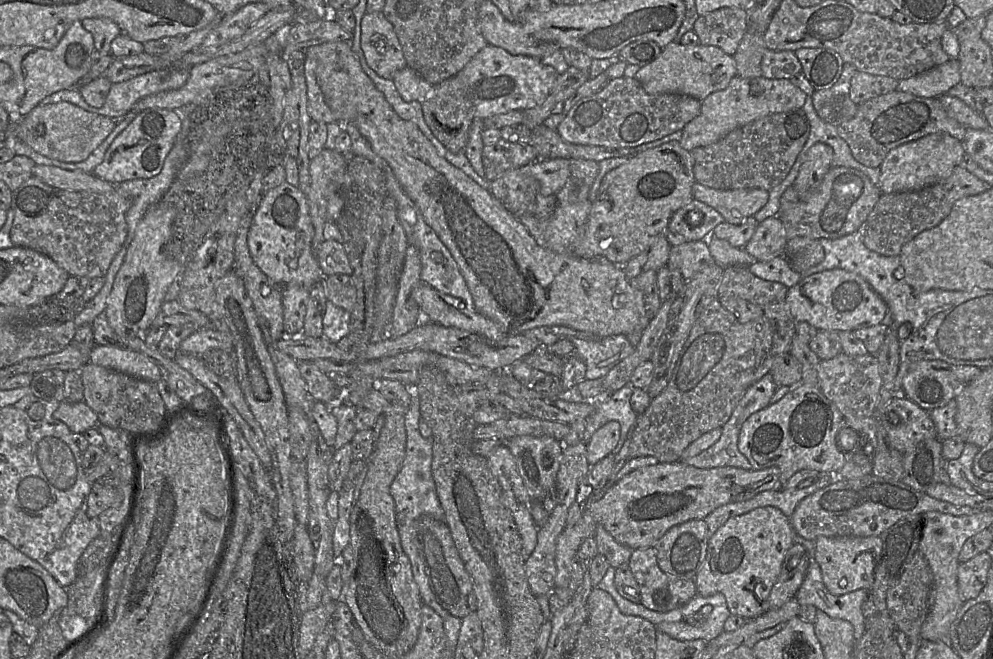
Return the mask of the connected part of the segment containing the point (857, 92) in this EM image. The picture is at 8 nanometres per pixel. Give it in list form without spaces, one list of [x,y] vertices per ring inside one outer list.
[[[856,71],[851,79],[849,97],[856,104],[897,90],[898,82],[888,76],[877,76]]]

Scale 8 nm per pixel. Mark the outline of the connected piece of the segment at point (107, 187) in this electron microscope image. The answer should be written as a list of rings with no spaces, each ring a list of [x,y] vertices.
[[[36,164],[32,175],[41,179],[51,187],[68,191],[89,191],[94,193],[110,193],[115,186],[100,179],[93,173],[82,170],[65,170],[50,165]]]

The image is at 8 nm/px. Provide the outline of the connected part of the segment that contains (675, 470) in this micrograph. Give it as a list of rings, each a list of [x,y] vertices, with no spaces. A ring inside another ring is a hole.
[[[684,462],[662,463],[636,469],[616,481],[604,495],[596,501],[588,501],[584,505],[581,518],[573,525],[563,529],[557,540],[555,562],[557,575],[556,588],[569,588],[571,583],[571,564],[583,541],[594,536],[596,527],[603,526],[620,544],[635,549],[653,546],[671,527],[689,520],[705,519],[716,508],[753,498],[757,494],[778,490],[782,486],[779,481],[780,469],[770,467],[763,470],[745,470],[736,467],[697,468]]]

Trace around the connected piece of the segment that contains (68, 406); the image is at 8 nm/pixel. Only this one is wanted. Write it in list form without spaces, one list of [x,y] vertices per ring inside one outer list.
[[[84,400],[76,403],[61,401],[53,417],[65,423],[73,433],[82,434],[99,424],[97,414]]]

